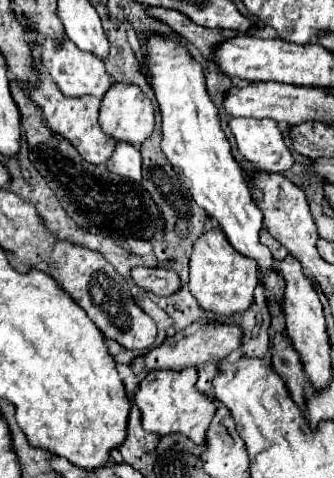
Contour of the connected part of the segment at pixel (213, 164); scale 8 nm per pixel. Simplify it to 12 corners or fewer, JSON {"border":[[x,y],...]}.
{"border":[[147,41],[163,153],[231,247],[257,261],[269,307],[285,281],[231,155],[201,65]]}

